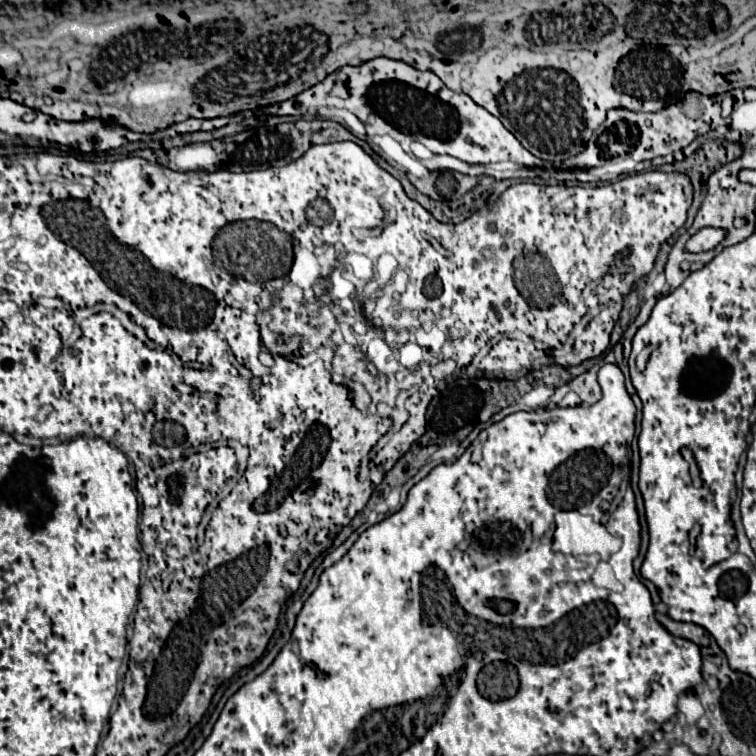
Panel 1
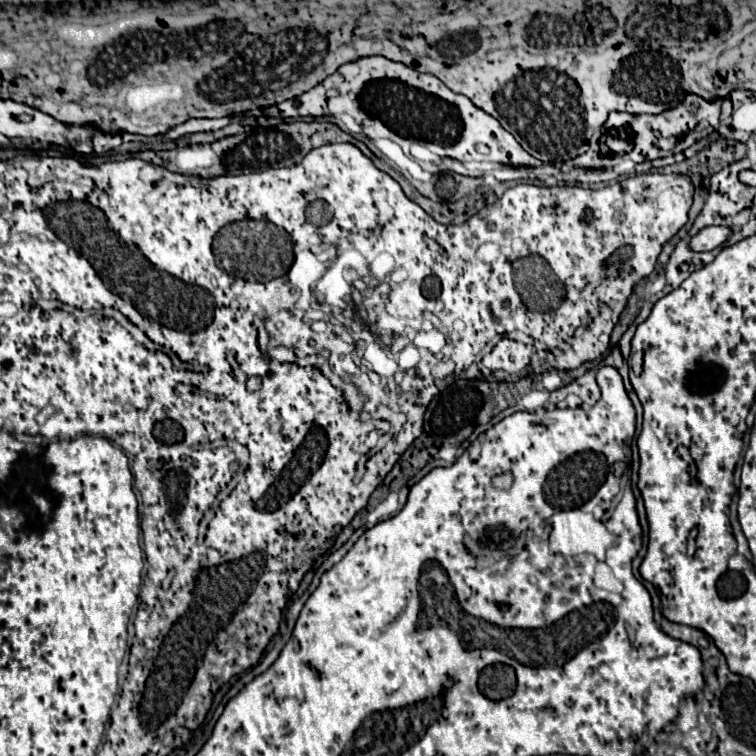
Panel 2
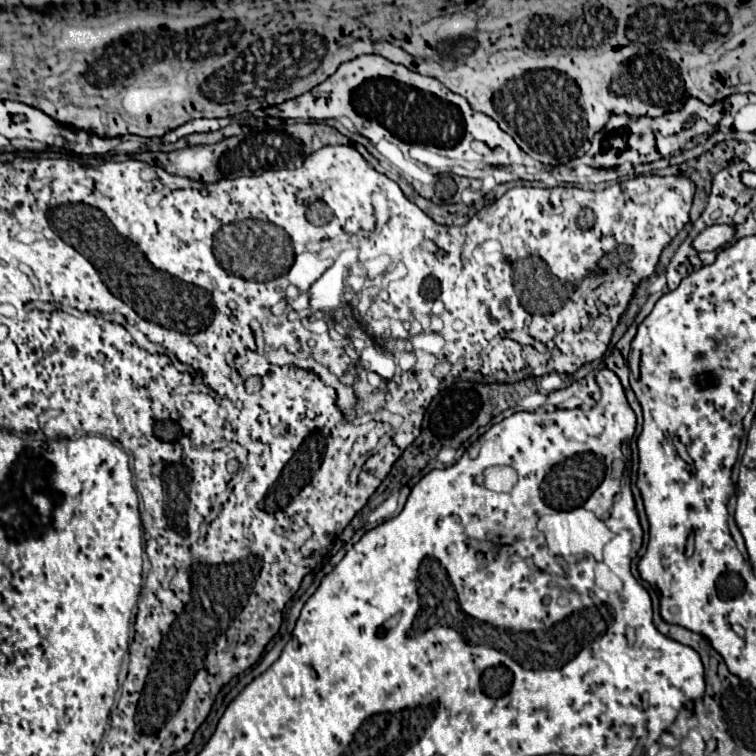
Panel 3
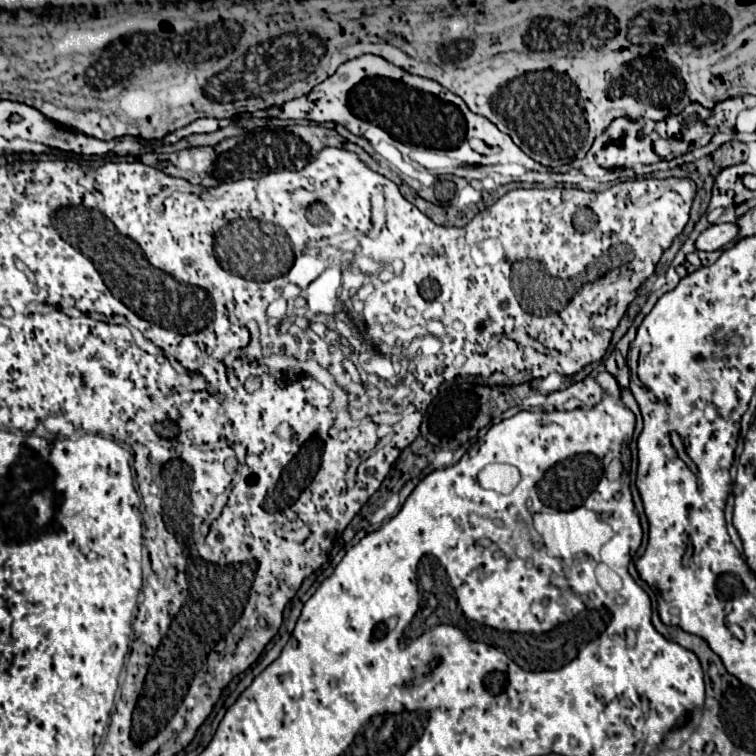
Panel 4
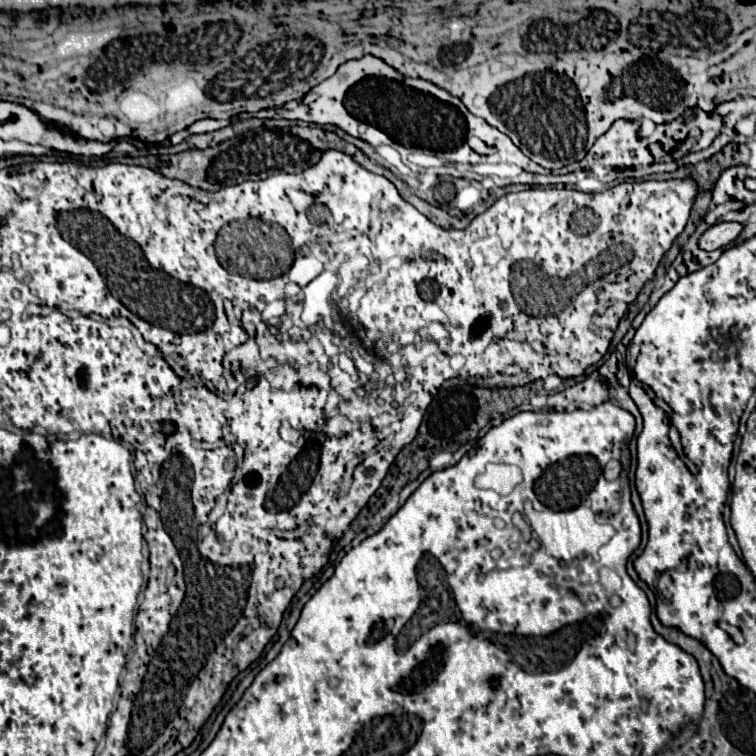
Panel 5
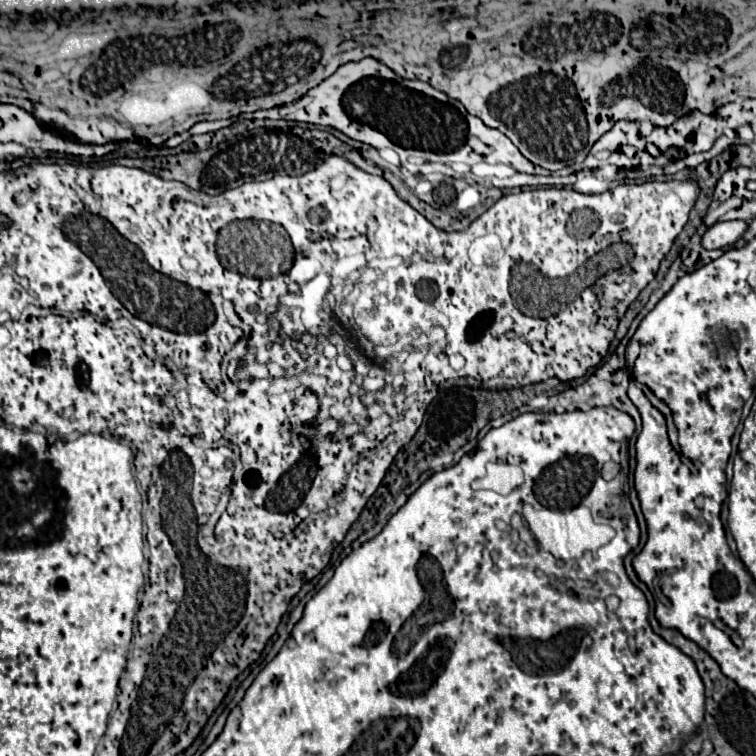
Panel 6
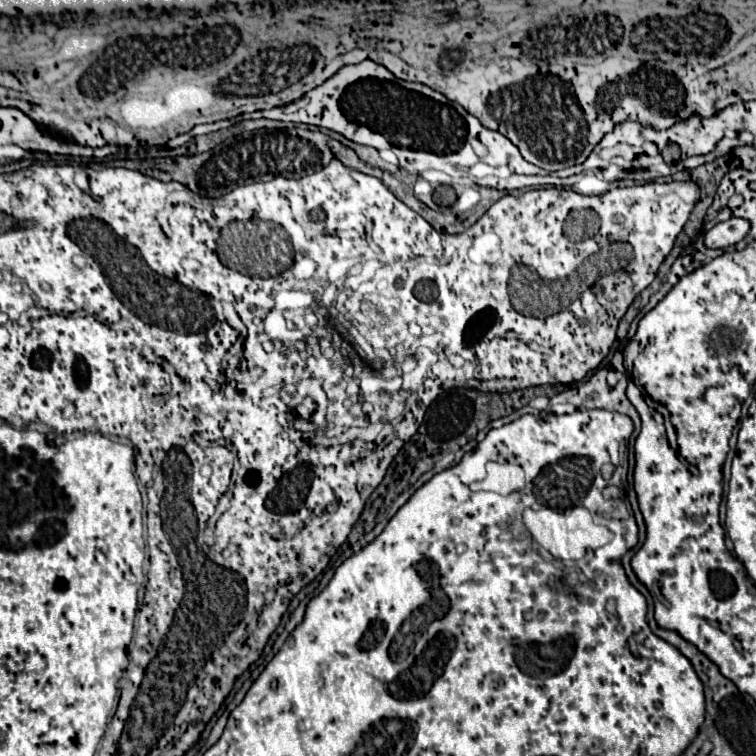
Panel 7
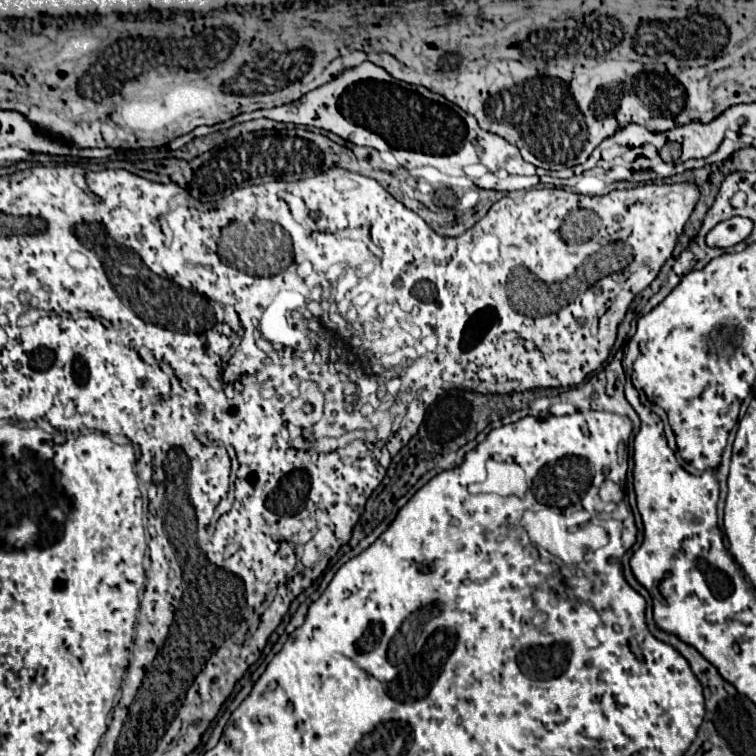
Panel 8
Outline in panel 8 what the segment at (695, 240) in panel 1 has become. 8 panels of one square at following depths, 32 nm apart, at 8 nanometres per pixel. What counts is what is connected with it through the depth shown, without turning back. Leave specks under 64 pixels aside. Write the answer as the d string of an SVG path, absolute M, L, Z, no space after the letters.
M734 216L730 220L724 220L720 224L716 224L708 236L706 236L706 244L710 248L732 248L738 242L746 240L752 232L752 222L744 220L740 216Z

